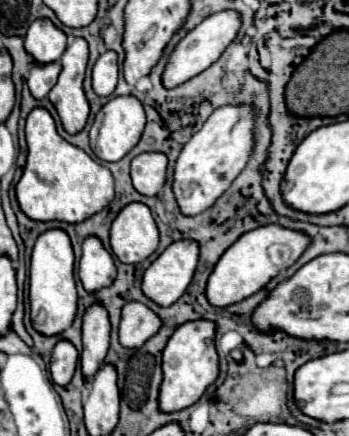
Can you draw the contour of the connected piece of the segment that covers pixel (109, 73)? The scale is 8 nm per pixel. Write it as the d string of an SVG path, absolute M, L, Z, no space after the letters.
M106 50L92 70L92 88L98 96L110 96L118 84L118 54Z

